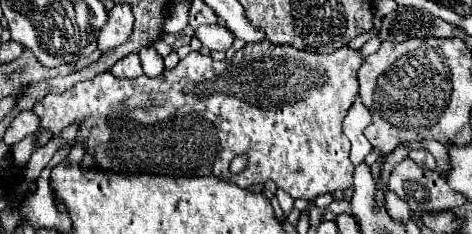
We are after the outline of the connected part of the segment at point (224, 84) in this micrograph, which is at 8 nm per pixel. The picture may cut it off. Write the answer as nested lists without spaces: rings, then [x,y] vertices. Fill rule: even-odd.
[[[259,40],[259,42],[251,42],[245,44],[241,50],[235,52],[235,56],[231,60],[221,60],[215,62],[211,56],[203,56],[201,52],[191,52],[187,58],[179,60],[179,64],[173,70],[165,70],[161,76],[157,78],[149,78],[149,76],[139,76],[135,80],[127,80],[127,78],[117,78],[111,72],[99,74],[91,80],[83,80],[77,82],[75,86],[71,86],[69,90],[61,92],[61,94],[47,94],[41,102],[35,104],[35,112],[41,116],[41,130],[51,130],[53,136],[57,136],[65,126],[69,126],[75,120],[83,120],[81,126],[81,134],[75,142],[85,142],[85,146],[89,150],[95,152],[95,162],[97,166],[101,166],[107,172],[121,172],[121,174],[165,174],[165,176],[217,176],[217,178],[225,178],[235,182],[241,188],[249,188],[253,184],[265,184],[265,182],[275,182],[277,188],[285,190],[291,198],[305,198],[305,200],[315,200],[319,194],[325,192],[337,192],[337,190],[347,190],[349,186],[353,186],[353,164],[349,160],[349,142],[347,136],[343,134],[341,122],[347,116],[347,110],[351,108],[351,104],[355,102],[355,98],[359,96],[359,82],[357,82],[357,70],[363,64],[363,54],[361,50],[353,50],[349,46],[343,46],[339,50],[335,50],[333,54],[315,54],[315,52],[307,52],[307,50],[299,50],[295,46],[287,46],[287,44],[271,44],[269,40]],[[247,154],[247,168],[241,172],[241,176],[233,176],[229,170],[229,164],[235,156]]]

